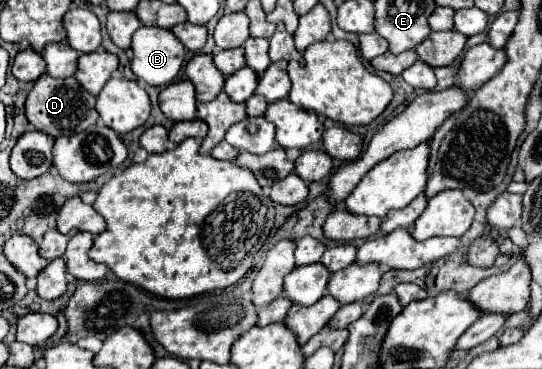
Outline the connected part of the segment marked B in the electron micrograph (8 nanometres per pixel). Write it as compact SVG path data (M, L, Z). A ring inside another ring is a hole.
M139 27L131 43L131 71L147 85L169 85L179 73L185 49L169 29Z

